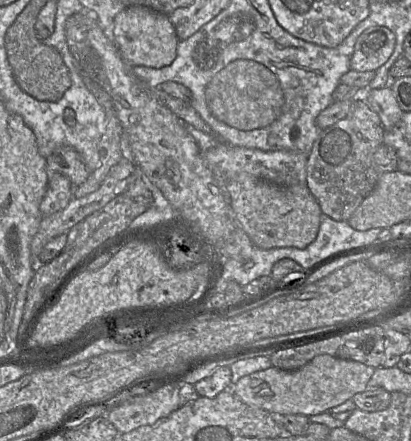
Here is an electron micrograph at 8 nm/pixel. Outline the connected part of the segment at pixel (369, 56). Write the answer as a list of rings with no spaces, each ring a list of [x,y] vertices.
[[[373,26],[357,39],[351,58],[351,69],[359,72],[376,71],[392,55],[395,34],[384,26]]]

